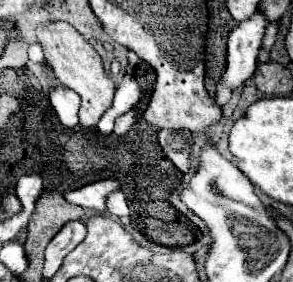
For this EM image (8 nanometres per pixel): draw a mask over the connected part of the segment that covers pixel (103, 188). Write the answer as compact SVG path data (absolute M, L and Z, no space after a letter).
M100 180L100 182L92 182L88 186L82 186L78 190L72 190L68 194L64 194L64 198L72 204L84 206L84 208L92 208L98 212L106 212L106 198L108 194L120 190L120 182L118 180Z

